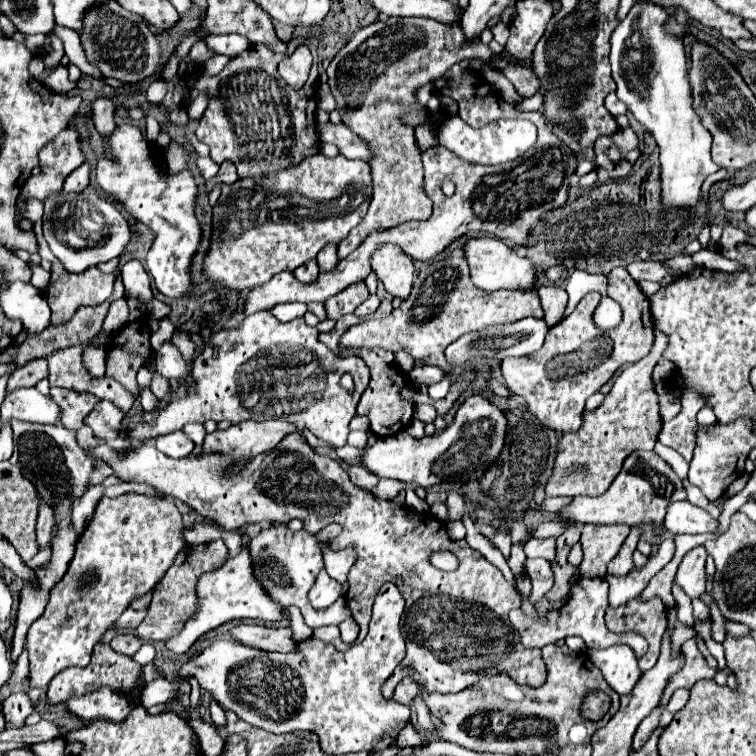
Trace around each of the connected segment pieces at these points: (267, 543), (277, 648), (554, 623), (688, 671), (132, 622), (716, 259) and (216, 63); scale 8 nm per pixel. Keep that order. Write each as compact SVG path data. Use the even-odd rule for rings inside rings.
M327 524L321 532L309 534L305 530L291 532L287 526L271 526L261 530L251 542L249 542L249 554L253 560L253 572L255 578L261 582L265 592L273 602L277 602L283 608L297 606L307 622L307 626L325 626L325 624L337 624L339 616L329 616L321 610L313 610L309 604L309 590L317 578L317 574L323 568L323 548L331 544L333 538L341 534L341 524Z
M239 624L229 630L229 634L245 646L261 648L265 652L291 652L297 642L291 640L287 628L259 626L259 624Z
M579 578L571 590L569 596L565 596L561 602L547 602L545 598L541 598L539 604L535 604L541 620L533 622L531 618L527 618L521 610L513 610L509 612L509 620L515 626L515 630L521 636L521 644L525 648L543 648L547 644L557 642L559 638L567 638L567 636L579 636L585 640L587 648L609 648L613 644L627 644L635 650L637 658L643 656L647 652L647 642L635 634L635 632L627 632L627 634L613 634L607 630L605 626L605 610L607 610L607 580L605 578Z
M687 640L683 646L681 646L683 654L685 654L685 666L675 674L671 676L665 692L663 692L663 698L661 698L661 704L667 704L671 694L677 690L677 688L691 688L697 680L701 678L713 678L717 670L709 668L703 654L699 652L695 640Z
M129 607L122 613L114 626L121 628L137 628L143 621L143 618L145 618L146 613L146 611L135 611Z
M695 252L689 256L693 260L695 266L705 266L705 268L719 268L719 270L725 270L725 272L737 272L737 270L743 270L741 264L733 262L733 260L727 260L723 258L721 254L717 252Z
M216 54L204 63L204 69L202 64L200 70L202 72L205 72L206 74L209 74L210 76L215 76L219 74L221 70L223 70L223 68L228 64L230 59L231 58L225 55Z

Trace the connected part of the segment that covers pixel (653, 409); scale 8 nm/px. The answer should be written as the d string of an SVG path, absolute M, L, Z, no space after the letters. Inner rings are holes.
M655 332L655 336L657 342L653 344L651 352L621 372L611 392L605 396L605 402L595 412L583 414L583 426L577 432L559 436L555 474L545 486L545 496L600 496L611 486L613 478L621 470L623 460L633 450L653 450L657 434L661 430L661 418L651 374L657 360L661 358L659 350L665 348L665 334ZM573 466L585 466L587 476L569 476L569 472L573 472Z

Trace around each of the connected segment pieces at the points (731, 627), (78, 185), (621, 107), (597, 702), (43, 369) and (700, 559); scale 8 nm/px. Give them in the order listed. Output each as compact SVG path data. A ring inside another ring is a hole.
M725 620L725 634L739 638L739 636L751 636L751 628L745 624L737 624L733 620Z
M83 164L73 174L67 176L63 184L63 192L83 192L87 184L89 184L89 164Z
M611 92L611 94L605 98L605 108L607 108L613 116L623 116L623 114L627 114L625 104L621 104L621 100L617 100L615 92Z
M603 692L587 694L585 702L583 702L583 708L581 708L581 714L589 720L599 720L609 710L609 702L611 702L609 696L605 696Z
M45 358L31 360L31 362L27 362L25 366L21 366L13 372L13 376L7 382L7 392L13 392L17 388L35 386L45 376L47 376L47 360Z
M697 546L689 550L675 574L675 584L691 598L701 598L705 594L705 558L707 550L703 546Z

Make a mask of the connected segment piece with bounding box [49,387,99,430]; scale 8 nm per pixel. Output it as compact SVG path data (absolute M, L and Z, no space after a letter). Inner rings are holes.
M51 387L49 395L61 406L61 424L69 430L79 430L85 422L83 418L99 402L91 392L73 392L60 387Z

